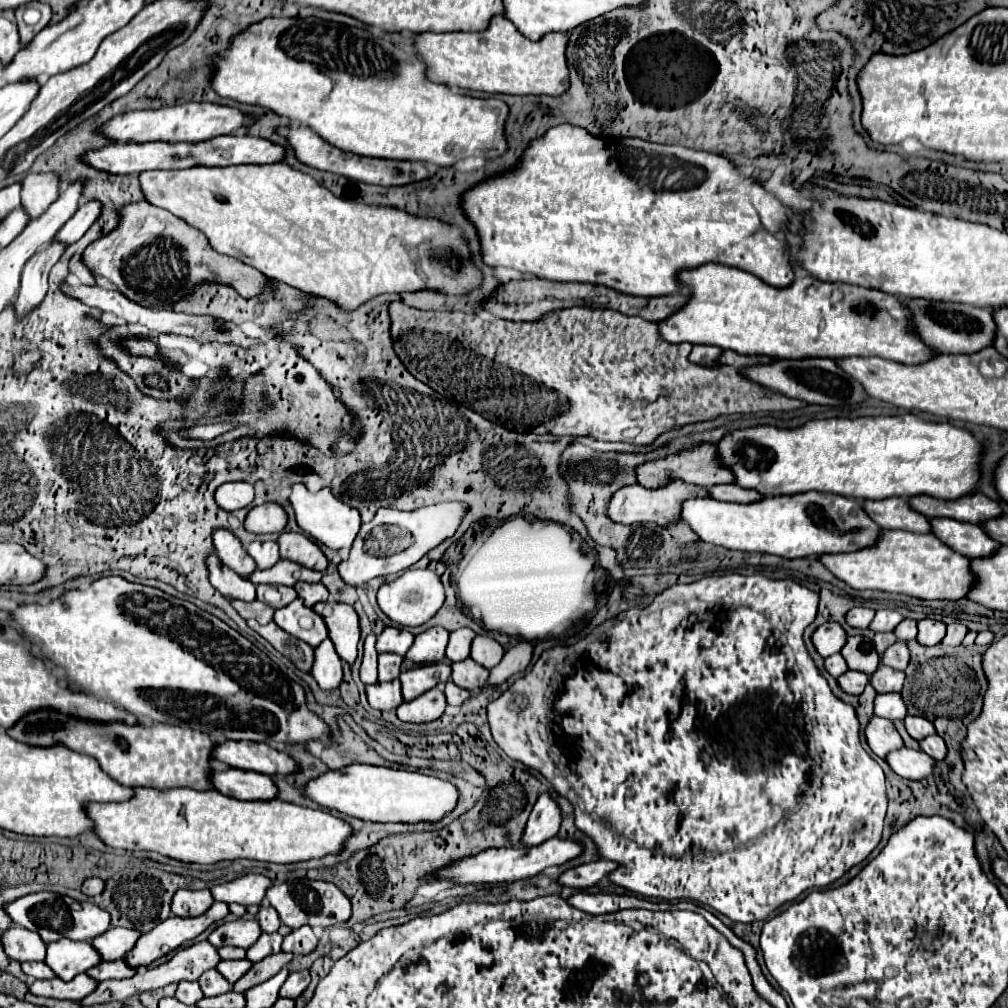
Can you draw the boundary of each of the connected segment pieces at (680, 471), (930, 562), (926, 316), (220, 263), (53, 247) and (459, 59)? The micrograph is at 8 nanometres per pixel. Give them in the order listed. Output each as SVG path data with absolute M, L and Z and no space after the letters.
M700 444L698 448L688 450L688 452L666 456L666 458L656 460L656 462L646 462L646 464L636 468L636 474L638 474L638 482L644 488L660 488L660 486L666 486L674 478L678 478L682 482L688 482L688 484L706 486L706 488L714 486L714 484L732 484L734 482L732 470L728 470L726 466L720 466L718 448L714 444Z
M884 530L880 540L866 548L852 554L824 554L820 562L840 580L844 580L854 590L882 590L882 592L896 592L906 594L920 600L962 600L968 596L972 586L976 584L976 576L970 572L970 560L944 542L940 542L934 534L914 534L906 530Z
M906 300L906 306L914 314L914 332L938 352L944 354L976 354L984 346L994 344L996 324L992 312L952 302L928 302L928 300Z
M144 200L122 206L116 230L92 242L84 250L82 262L92 274L108 278L124 296L142 306L170 308L174 302L192 296L192 290L204 282L232 286L242 298L254 298L266 290L272 292L264 274L236 258L214 252L200 230Z
M50 242L48 246L38 250L24 266L20 292L14 302L14 310L16 310L18 320L24 320L44 300L46 290L48 290L48 272L60 260L64 250L66 250L64 244Z
M492 18L490 28L484 32L448 32L434 34L424 32L416 38L416 48L424 62L428 64L428 78L436 84L446 84L450 88L476 90L486 94L548 94L562 96L568 90L568 62L566 62L566 34L546 34L540 42L528 40L520 34L508 18Z

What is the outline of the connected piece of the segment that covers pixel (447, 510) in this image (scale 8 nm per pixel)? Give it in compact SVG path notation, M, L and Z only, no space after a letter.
M462 502L424 506L424 508L418 508L412 512L380 508L368 524L362 524L362 528L352 544L350 558L340 564L342 580L352 586L360 586L376 576L398 574L398 572L410 568L422 556L426 556L432 548L436 548L444 540L452 538L454 532L458 530L458 526L462 524L466 512L468 512L468 506L464 506Z

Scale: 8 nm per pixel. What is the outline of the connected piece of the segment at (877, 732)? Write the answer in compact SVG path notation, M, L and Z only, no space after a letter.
M874 716L866 726L866 742L868 742L870 750L880 758L886 758L892 750L904 746L894 724L890 720L878 718L878 716Z

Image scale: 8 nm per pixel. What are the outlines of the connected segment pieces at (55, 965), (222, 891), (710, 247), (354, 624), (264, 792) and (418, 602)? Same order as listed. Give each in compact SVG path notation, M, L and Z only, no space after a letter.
M62 938L48 944L44 962L58 978L68 982L74 976L96 966L100 962L100 956L88 942L72 942L68 938Z
M246 874L242 878L236 878L228 884L218 884L212 888L212 896L218 902L224 904L242 904L242 906L260 906L266 890L272 886L272 882L262 874Z
M570 124L556 126L556 128L550 128L542 138L530 144L530 148L524 152L524 158L516 170L490 178L488 182L482 182L470 192L466 192L462 208L466 216L478 228L482 256L488 266L514 268L514 270L520 270L538 278L546 278L546 280L572 280L572 282L602 284L602 286L614 288L630 296L666 296L666 294L674 294L676 290L680 290L678 274L682 270L692 270L708 262L728 264L744 272L752 272L760 280L768 282L770 286L788 286L788 282L796 278L794 262L788 254L788 240L776 238L778 232L788 232L788 226L790 226L790 216L788 216L786 206L772 192L768 192L756 178L744 176L728 158L710 154L710 152L684 148L684 146L652 144L640 138L624 138L622 142L606 142L602 138L588 134L586 130L578 126L570 126Z
M320 602L312 606L312 610L324 618L328 626L328 636L334 642L338 656L352 666L360 640L356 610L340 602Z
M230 768L226 772L212 774L214 788L226 796L234 796L240 800L274 800L278 798L278 786L266 774L246 772Z
M406 570L402 576L398 576L396 580L382 584L378 590L378 606L382 608L382 612L404 626L420 626L424 622L428 622L444 604L444 586L440 582L440 578L432 572L432 570Z

